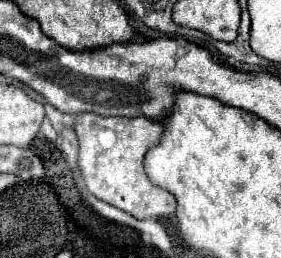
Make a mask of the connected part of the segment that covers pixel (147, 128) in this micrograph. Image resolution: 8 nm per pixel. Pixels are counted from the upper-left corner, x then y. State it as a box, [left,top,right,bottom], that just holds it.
[74,112,176,220]

